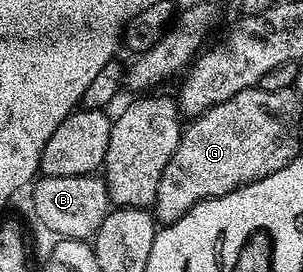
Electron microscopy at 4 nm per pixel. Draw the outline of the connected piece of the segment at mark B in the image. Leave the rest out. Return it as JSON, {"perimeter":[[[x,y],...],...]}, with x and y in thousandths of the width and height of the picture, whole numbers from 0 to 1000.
{"perimeter":[[[323,636],[238,651],[139,643],[109,662],[99,710],[116,798],[178,860],[178,871],[208,879],[307,882],[343,798],[370,772],[347,654]]]}

